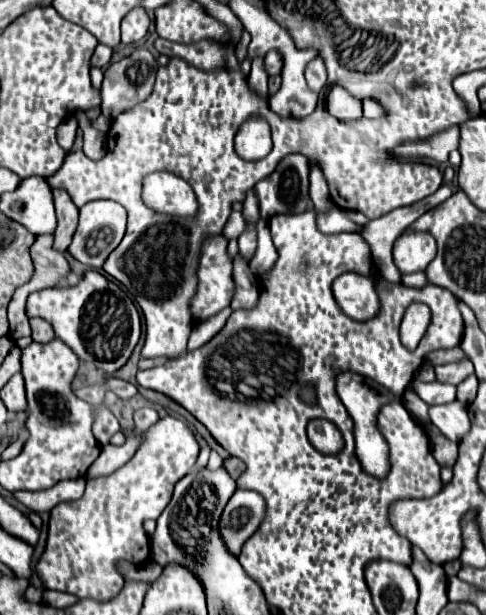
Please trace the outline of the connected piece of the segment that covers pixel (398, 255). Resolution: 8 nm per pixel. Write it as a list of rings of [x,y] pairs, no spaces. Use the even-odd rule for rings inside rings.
[[[405,230],[393,244],[393,262],[397,262],[401,274],[423,272],[435,258],[435,252],[437,244],[431,234]]]

